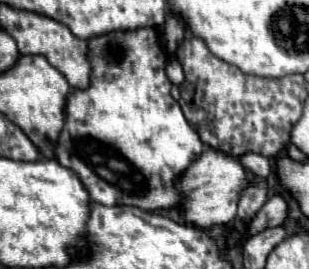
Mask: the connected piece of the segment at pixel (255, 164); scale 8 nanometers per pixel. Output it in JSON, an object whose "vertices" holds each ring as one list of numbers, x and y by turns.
{"vertices":[[243,153,237,157,239,163,243,163,243,167,247,167,249,171,253,171,255,175,261,175,261,177,267,177,271,173,271,161,263,155,255,155,255,153]]}

